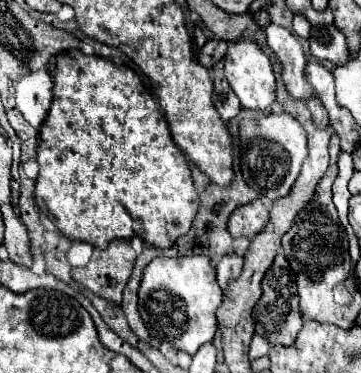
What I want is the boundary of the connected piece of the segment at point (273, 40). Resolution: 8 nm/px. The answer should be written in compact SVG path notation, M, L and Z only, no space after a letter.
M275 23L265 27L265 35L267 35L267 45L273 49L273 53L279 57L283 65L283 83L289 89L289 93L295 99L315 97L315 91L303 79L303 69L307 61L303 57L299 39L293 37L285 27Z

